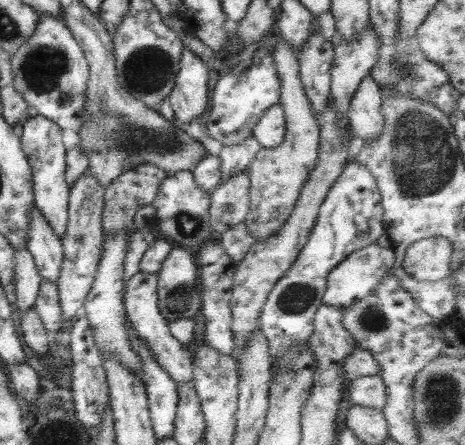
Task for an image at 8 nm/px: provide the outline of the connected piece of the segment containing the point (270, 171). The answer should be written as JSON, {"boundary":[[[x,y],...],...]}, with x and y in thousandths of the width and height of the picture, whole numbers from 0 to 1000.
{"boundary":[[[606,90],[583,121],[596,178],[604,189],[602,234],[611,240],[615,301],[604,326],[585,335],[563,330],[553,339],[544,362],[527,380],[538,402],[538,467],[525,506],[551,537],[583,533],[622,492],[645,440],[647,422],[680,373],[688,333],[688,285],[645,178],[641,121],[615,92]]]}

